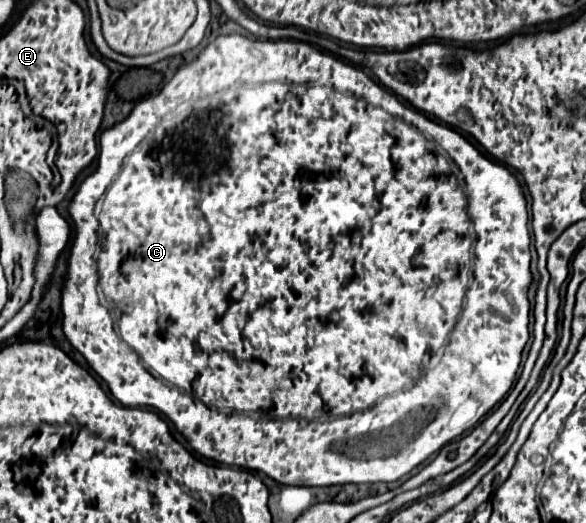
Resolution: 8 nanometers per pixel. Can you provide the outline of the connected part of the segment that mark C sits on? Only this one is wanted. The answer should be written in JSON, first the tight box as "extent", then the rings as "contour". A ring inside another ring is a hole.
{"extent":[61,35,533,487],"contour":[[[219,35],[219,37],[217,37],[217,39],[215,39],[215,41],[211,41],[211,43],[209,43],[209,45],[207,45],[207,47],[205,47],[205,51],[203,51],[203,53],[201,53],[201,55],[199,55],[199,57],[197,57],[197,59],[195,59],[195,61],[193,61],[193,63],[187,63],[187,65],[183,65],[183,67],[181,67],[181,69],[179,69],[179,71],[177,71],[177,73],[175,73],[175,75],[173,75],[173,79],[171,79],[171,81],[167,81],[167,83],[165,83],[165,85],[163,85],[163,89],[161,89],[161,91],[159,91],[159,93],[157,93],[157,95],[151,95],[151,97],[147,97],[147,99],[143,99],[143,101],[139,101],[139,103],[137,103],[137,105],[135,105],[135,109],[133,109],[133,111],[131,111],[131,115],[129,115],[129,117],[127,117],[127,119],[125,119],[125,121],[121,121],[121,123],[117,123],[117,125],[115,125],[115,127],[111,127],[111,129],[107,129],[107,131],[103,131],[103,133],[101,133],[101,151],[99,151],[99,167],[97,167],[97,171],[95,171],[95,173],[93,173],[93,175],[89,175],[89,177],[87,177],[87,179],[85,179],[85,181],[83,181],[83,183],[81,183],[81,187],[79,187],[79,191],[77,191],[77,195],[75,195],[75,197],[73,197],[73,201],[71,201],[71,207],[69,207],[69,213],[71,213],[71,217],[73,217],[73,221],[75,221],[75,241],[73,241],[73,247],[71,247],[71,255],[69,255],[69,271],[67,271],[67,281],[65,281],[65,285],[63,285],[63,299],[61,299],[61,311],[63,311],[63,331],[65,331],[65,337],[67,337],[67,339],[69,339],[69,343],[71,343],[71,345],[73,345],[73,347],[75,347],[75,349],[77,349],[77,351],[79,351],[79,353],[81,353],[81,355],[83,355],[83,357],[85,357],[85,359],[87,359],[87,363],[89,363],[89,365],[91,365],[91,367],[93,367],[93,371],[95,371],[95,373],[97,373],[97,375],[99,375],[99,377],[101,377],[101,379],[103,379],[103,381],[105,381],[105,383],[107,383],[107,385],[109,385],[109,391],[111,391],[111,393],[113,393],[113,397],[115,397],[115,399],[117,399],[117,401],[121,401],[121,403],[123,403],[123,405],[125,405],[125,407],[153,407],[153,409],[157,409],[157,411],[159,411],[159,413],[163,413],[163,415],[165,415],[165,417],[167,417],[167,419],[169,419],[169,421],[171,421],[171,423],[173,423],[173,425],[175,425],[175,427],[177,427],[177,431],[179,431],[179,433],[181,433],[181,435],[183,435],[183,437],[185,437],[185,439],[187,439],[187,441],[189,441],[189,445],[191,445],[191,447],[193,447],[193,451],[195,451],[195,453],[199,453],[199,455],[201,455],[201,457],[205,457],[205,459],[213,459],[213,461],[217,461],[217,463],[223,463],[223,465],[231,465],[231,467],[243,467],[243,469],[253,469],[253,471],[261,471],[261,473],[265,473],[265,475],[269,475],[269,477],[271,477],[271,479],[275,479],[275,481],[277,481],[277,483],[281,483],[281,485],[305,485],[305,487],[317,487],[317,485],[319,485],[319,487],[329,487],[329,485],[345,485],[345,483],[367,483],[367,485],[371,485],[371,483],[381,483],[381,481],[387,481],[387,483],[391,483],[391,481],[397,481],[397,479],[401,479],[401,477],[403,477],[403,475],[405,475],[405,473],[409,473],[409,471],[411,471],[411,469],[413,469],[413,467],[417,467],[417,465],[421,465],[421,463],[423,463],[423,461],[427,461],[427,459],[429,459],[429,457],[431,457],[431,455],[433,455],[433,453],[437,453],[437,451],[439,451],[439,449],[441,449],[441,447],[445,447],[445,445],[447,445],[447,443],[451,443],[451,441],[453,441],[453,439],[457,439],[457,437],[461,437],[461,435],[463,435],[463,433],[465,433],[465,431],[469,431],[469,429],[473,429],[473,427],[475,427],[475,425],[477,425],[477,423],[479,423],[479,421],[481,421],[481,419],[483,419],[483,417],[485,417],[485,415],[487,415],[487,413],[489,413],[489,411],[491,411],[491,409],[493,409],[493,407],[495,407],[495,405],[497,405],[497,403],[499,403],[499,401],[501,401],[501,399],[503,399],[503,397],[505,397],[505,395],[507,395],[507,391],[509,391],[509,389],[511,389],[511,385],[513,385],[513,379],[515,379],[515,373],[517,373],[517,369],[519,369],[519,363],[521,363],[521,351],[523,351],[523,347],[525,347],[525,343],[527,343],[527,339],[529,339],[529,331],[527,331],[527,325],[529,325],[529,287],[531,287],[531,283],[533,283],[533,275],[531,275],[531,269],[529,269],[529,263],[531,263],[531,253],[529,253],[529,243],[531,243],[531,239],[529,239],[529,225],[528,225],[528,223],[529,223],[529,213],[528,213],[528,210],[527,210],[527,205],[525,205],[525,197],[523,197],[523,191],[521,191],[521,185],[519,185],[519,183],[517,183],[517,179],[515,179],[515,177],[513,177],[513,173],[511,173],[511,171],[509,171],[509,169],[507,169],[507,167],[503,167],[503,165],[499,165],[499,163],[495,163],[495,161],[491,161],[491,159],[487,159],[487,157],[485,157],[485,155],[481,155],[481,153],[479,153],[479,151],[477,151],[477,149],[475,149],[475,147],[473,147],[473,145],[471,145],[471,143],[469,143],[469,141],[467,141],[467,139],[465,139],[465,137],[463,137],[463,135],[461,135],[461,133],[457,133],[457,131],[453,131],[453,129],[451,129],[451,127],[447,127],[447,125],[441,125],[441,123],[435,123],[435,121],[431,121],[431,119],[427,119],[427,117],[425,117],[425,115],[423,115],[423,113],[419,113],[419,111],[415,111],[415,109],[411,109],[411,107],[407,107],[407,105],[403,105],[403,103],[401,103],[401,101],[399,101],[399,99],[397,99],[397,97],[395,97],[395,95],[393,95],[393,93],[391,93],[391,91],[389,91],[389,89],[385,89],[385,87],[383,87],[383,85],[379,85],[379,83],[377,83],[377,81],[373,81],[373,79],[371,79],[371,77],[369,77],[369,75],[367,75],[367,73],[365,73],[365,71],[361,71],[361,69],[357,69],[357,67],[355,67],[355,65],[351,65],[351,63],[345,63],[345,61],[341,61],[341,59],[337,59],[337,57],[333,57],[333,55],[329,55],[329,53],[325,53],[325,51],[319,51],[319,49],[315,49],[315,47],[311,47],[311,45],[307,45],[307,43],[299,43],[299,41],[287,41],[287,40],[293,40],[293,39],[280,39],[280,40],[276,40],[276,41],[273,41],[273,40],[262,40],[262,39],[257,39],[257,41],[249,41],[249,39],[245,39],[245,37],[241,37],[241,35]],[[451,161],[455,161],[455,165],[457,165],[457,167],[459,167],[459,169],[461,169],[461,173],[463,173],[463,178],[462,178],[462,179],[461,179],[461,180],[460,180],[460,179],[457,179],[457,175],[455,175],[455,173],[451,173],[451,169],[453,169],[453,167],[451,167]],[[465,187],[467,187],[467,193],[469,193],[469,219],[471,219],[471,221],[473,221],[473,228],[474,228],[474,233],[473,233],[473,237],[469,237],[469,225],[471,225],[471,221],[469,221],[469,219],[467,219],[467,213],[465,213],[465,205],[467,205],[467,199],[465,199],[465,194],[466,194],[466,191],[465,191]],[[183,225],[185,225],[185,229],[187,229],[187,233],[183,233],[183,231],[181,231],[181,227],[183,227]],[[471,241],[473,241],[473,245],[472,245],[472,246],[474,246],[474,253],[473,253],[473,256],[472,256],[472,257],[471,257],[471,258],[472,258],[472,260],[471,260],[471,259],[469,259],[469,247],[471,247]],[[445,343],[447,343],[447,347],[445,347],[445,353],[443,353],[443,357],[441,357],[441,361],[439,361],[439,363],[437,363],[437,365],[435,365],[435,367],[433,367],[433,369],[429,369],[429,371],[425,371],[425,369],[427,369],[427,367],[429,367],[429,365],[427,365],[427,363],[431,363],[431,357],[433,357],[433,353],[435,353],[435,351],[437,351],[437,349],[439,349],[439,347],[443,347],[443,345],[445,345]]]}

